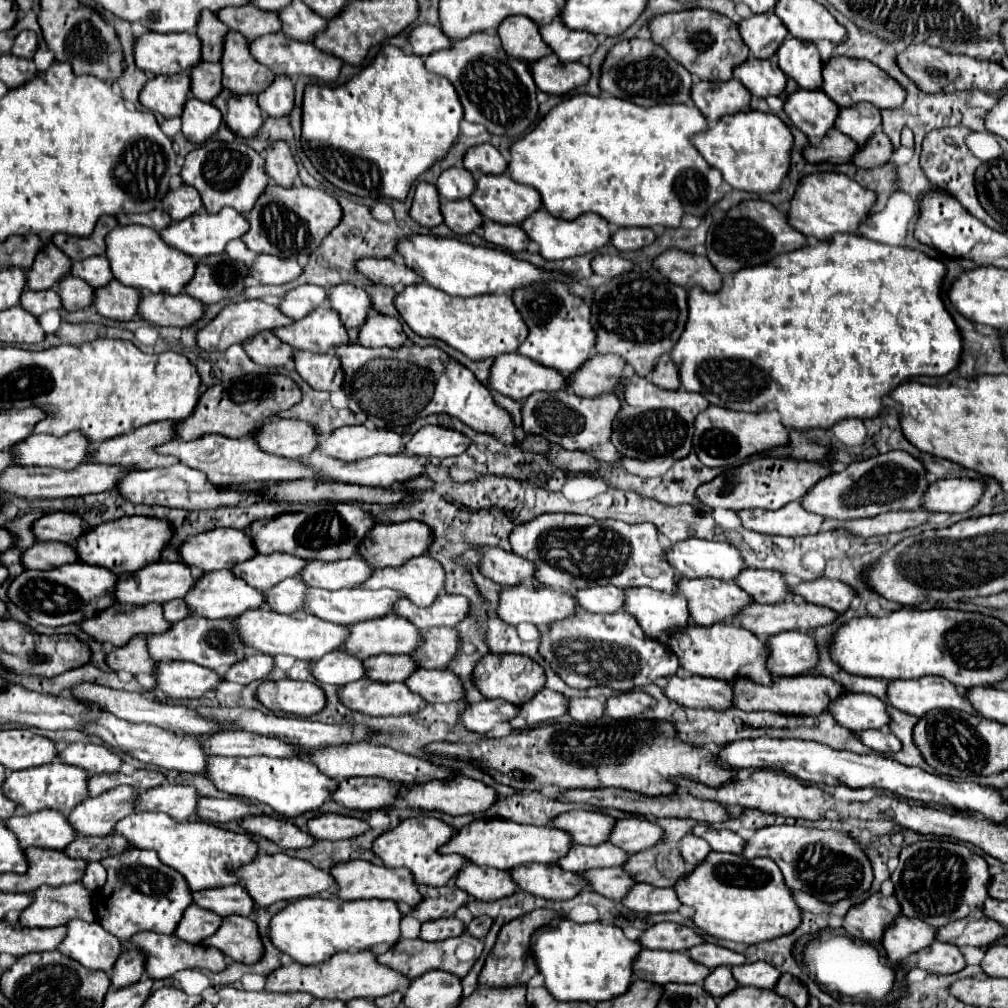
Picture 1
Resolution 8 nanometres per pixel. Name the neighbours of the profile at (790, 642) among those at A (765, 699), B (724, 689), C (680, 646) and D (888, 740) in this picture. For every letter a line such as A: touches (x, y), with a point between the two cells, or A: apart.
A: touches (793, 676)
B: apart
C: touches (767, 659)
D: apart

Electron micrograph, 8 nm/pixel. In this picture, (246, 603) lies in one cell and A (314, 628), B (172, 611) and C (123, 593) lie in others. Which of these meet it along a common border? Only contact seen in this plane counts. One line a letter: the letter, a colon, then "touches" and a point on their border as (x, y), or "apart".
A: touches (248, 610)
B: touches (189, 606)
C: touches (192, 589)

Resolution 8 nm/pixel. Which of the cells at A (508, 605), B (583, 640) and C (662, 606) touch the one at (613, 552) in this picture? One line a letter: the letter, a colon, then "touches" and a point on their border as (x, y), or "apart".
A: touches (558, 589)
B: apart
C: touches (649, 587)

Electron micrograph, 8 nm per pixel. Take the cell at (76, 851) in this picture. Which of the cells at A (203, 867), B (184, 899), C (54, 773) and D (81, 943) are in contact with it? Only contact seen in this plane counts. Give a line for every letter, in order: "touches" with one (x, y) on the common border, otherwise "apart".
A: touches (123, 837)
B: touches (114, 855)
C: apart
D: apart

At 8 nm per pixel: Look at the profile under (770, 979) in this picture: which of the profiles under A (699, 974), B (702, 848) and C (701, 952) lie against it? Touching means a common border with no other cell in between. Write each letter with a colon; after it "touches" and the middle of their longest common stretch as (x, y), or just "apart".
A: apart
B: apart
C: touches (738, 964)

